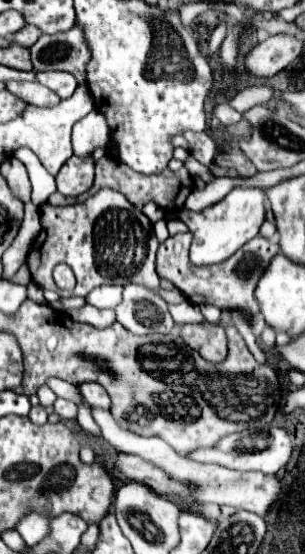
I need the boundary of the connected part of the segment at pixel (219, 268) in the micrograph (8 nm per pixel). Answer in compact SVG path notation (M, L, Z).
M178 233L168 237L160 249L158 249L158 261L156 261L156 271L160 275L160 279L168 279L172 281L186 297L188 301L202 305L216 305L220 309L244 309L250 315L258 315L260 307L254 299L254 289L264 273L264 269L268 267L268 263L272 261L272 257L280 251L280 245L272 239L266 239L262 235L250 239L248 243L244 243L230 259L216 263L216 265L194 265L188 257L188 249L192 245L192 233Z

